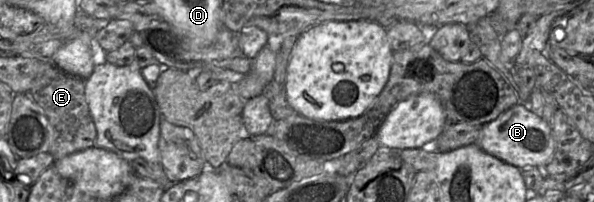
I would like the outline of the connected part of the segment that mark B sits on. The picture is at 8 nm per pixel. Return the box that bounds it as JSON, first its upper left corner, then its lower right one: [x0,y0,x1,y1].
[477,103,556,169]

